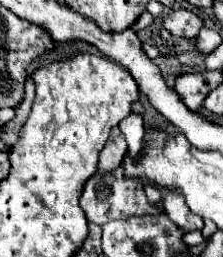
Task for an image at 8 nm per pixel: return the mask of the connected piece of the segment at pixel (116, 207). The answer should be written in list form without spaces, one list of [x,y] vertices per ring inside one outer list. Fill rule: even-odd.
[[[119,167],[105,175],[93,175],[85,183],[83,193],[81,193],[81,209],[85,211],[91,223],[105,225],[111,219],[129,219],[133,215],[147,215],[147,213],[157,215],[163,211],[163,205],[161,203],[157,203],[155,207],[149,205],[143,183],[139,183],[139,179],[123,179],[123,167]]]

